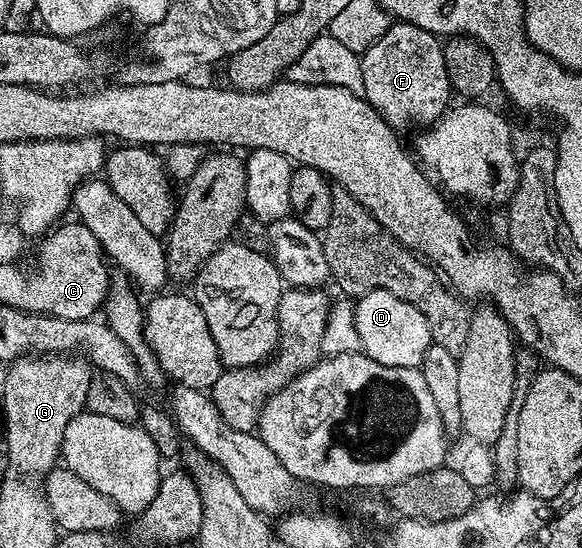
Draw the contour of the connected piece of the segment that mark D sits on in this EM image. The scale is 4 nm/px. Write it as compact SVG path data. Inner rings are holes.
M374 290L359 297L354 304L355 322L364 355L382 362L382 366L419 368L432 343L432 331L422 314L410 302L390 294L390 290Z

